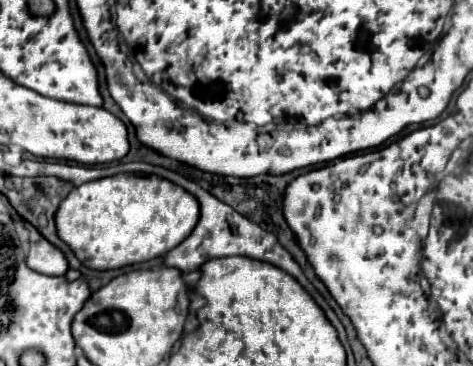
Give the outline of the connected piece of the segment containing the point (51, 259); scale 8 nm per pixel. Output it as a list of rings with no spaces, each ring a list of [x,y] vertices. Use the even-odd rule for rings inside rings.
[[[26,227],[30,231],[30,253],[26,257],[26,263],[30,269],[40,271],[44,275],[64,275],[68,271],[68,261],[60,249],[44,241],[40,233],[34,227]]]

